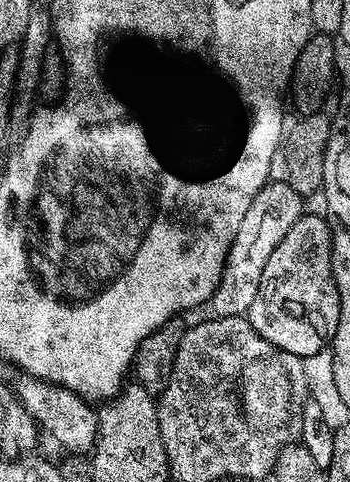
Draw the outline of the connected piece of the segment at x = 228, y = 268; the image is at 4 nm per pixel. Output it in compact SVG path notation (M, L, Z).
M283 183L277 188L265 186L254 198L250 210L246 210L246 218L242 218L242 226L238 226L238 234L234 234L234 242L224 259L220 284L210 301L216 316L244 316L250 302L254 302L254 294L258 294L258 286L262 282L262 270L266 270L270 254L274 254L278 242L286 238L286 230L290 230L293 221L291 200L295 201L297 194L291 183Z

